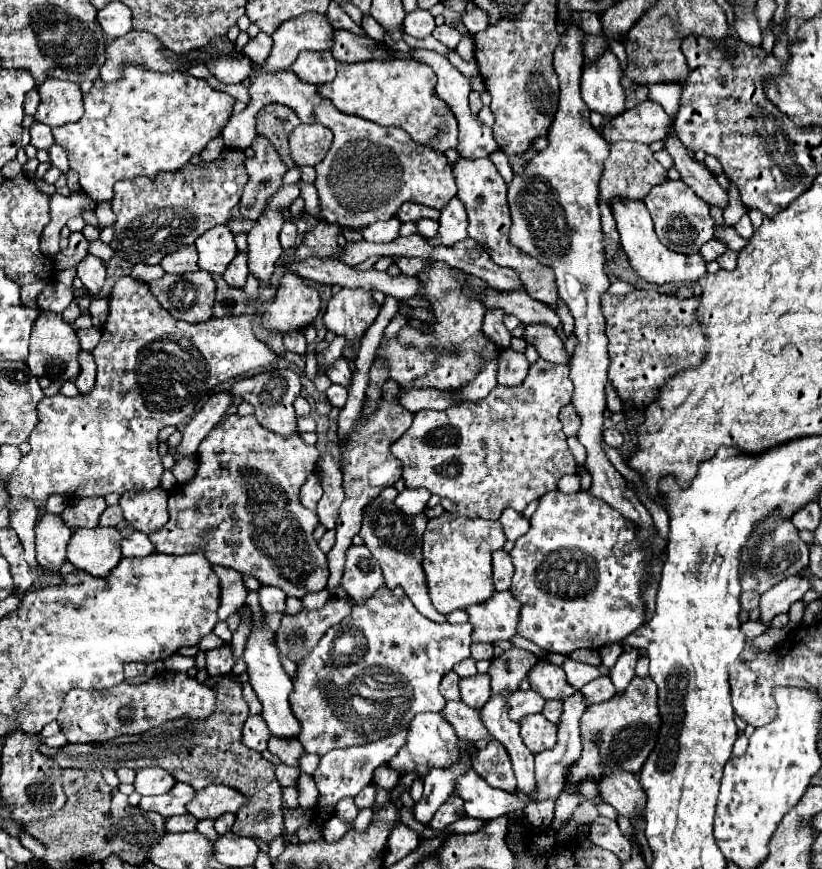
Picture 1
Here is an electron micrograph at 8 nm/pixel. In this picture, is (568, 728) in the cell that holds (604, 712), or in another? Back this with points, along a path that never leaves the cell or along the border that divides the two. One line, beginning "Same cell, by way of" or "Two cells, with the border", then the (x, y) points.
Two cells, with the border (566, 789), (571, 767), (578, 763), (583, 752), (580, 720), (586, 708)

